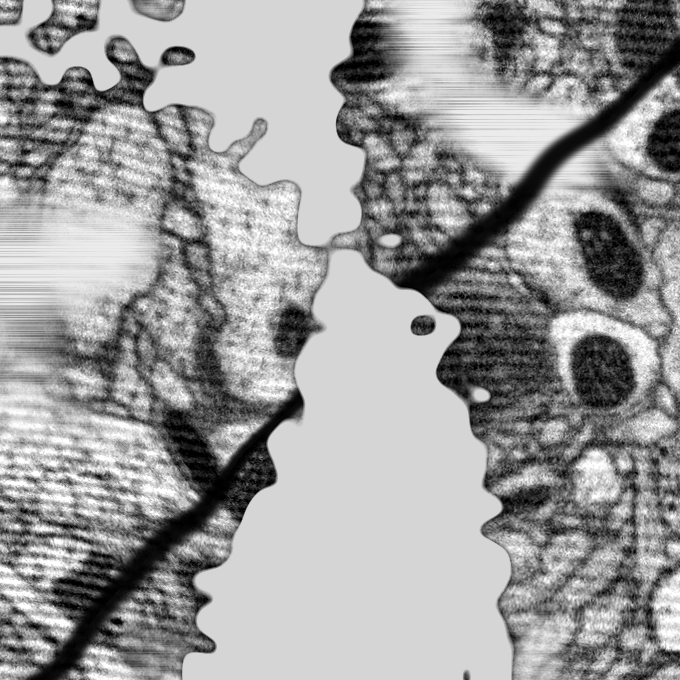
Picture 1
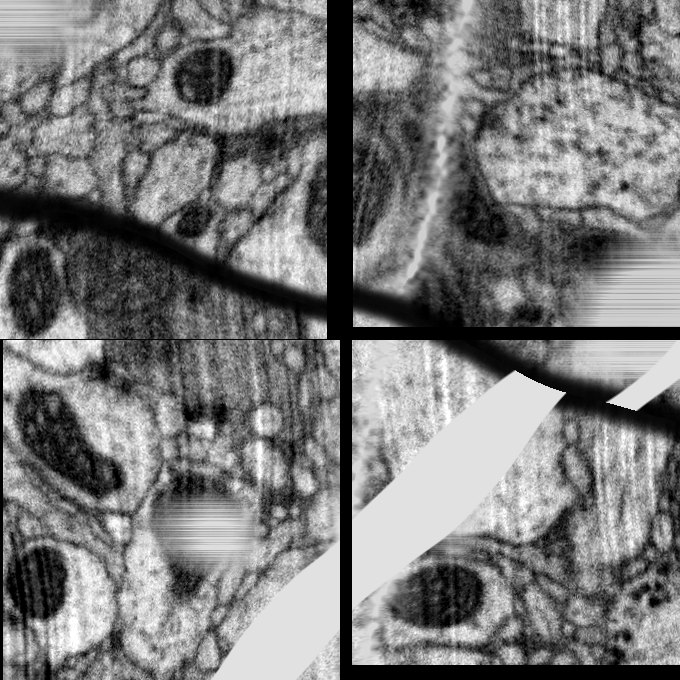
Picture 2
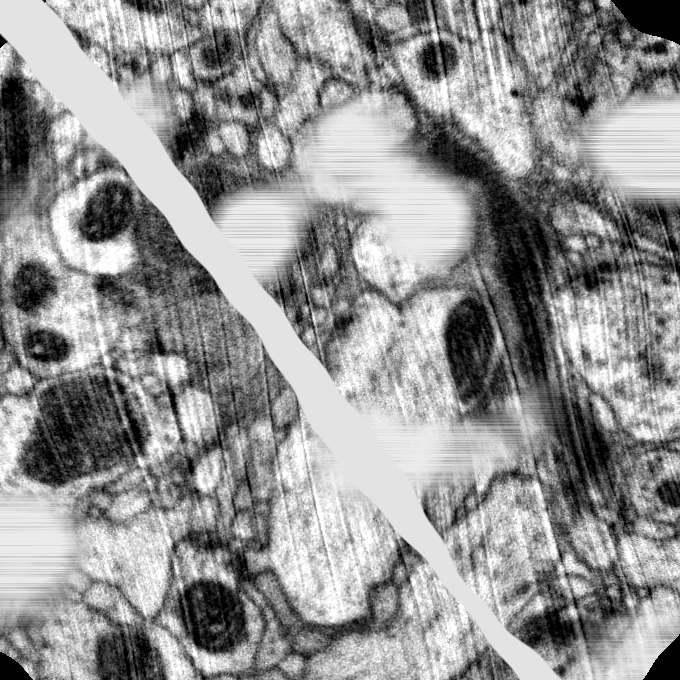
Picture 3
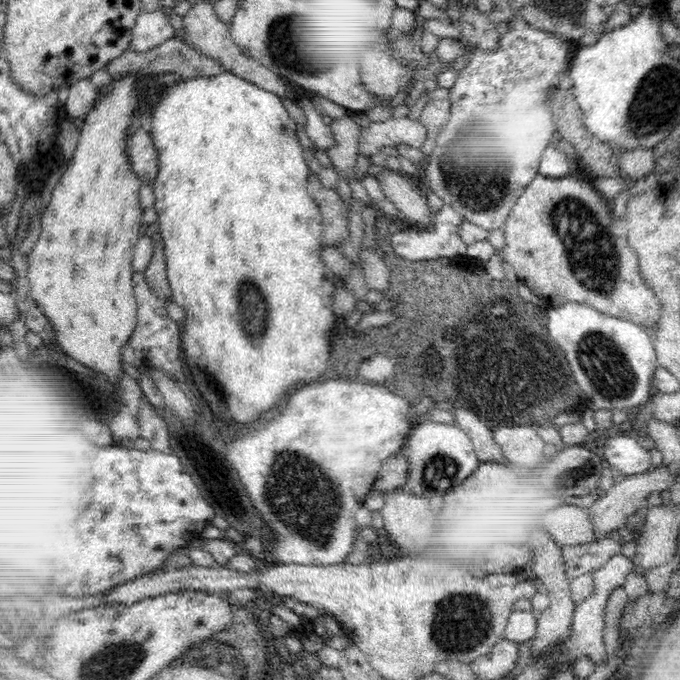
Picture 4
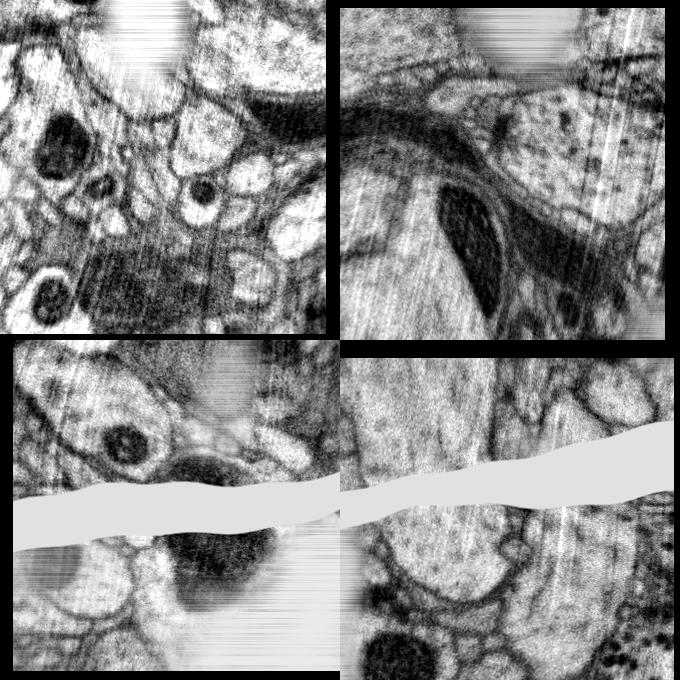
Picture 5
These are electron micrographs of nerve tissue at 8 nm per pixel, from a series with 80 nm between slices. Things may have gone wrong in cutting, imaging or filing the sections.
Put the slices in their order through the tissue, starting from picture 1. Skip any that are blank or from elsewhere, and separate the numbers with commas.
1, 4, 2, 3, 5

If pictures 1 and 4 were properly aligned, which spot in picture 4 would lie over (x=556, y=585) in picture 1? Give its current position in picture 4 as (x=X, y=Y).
(x=604, y=540)

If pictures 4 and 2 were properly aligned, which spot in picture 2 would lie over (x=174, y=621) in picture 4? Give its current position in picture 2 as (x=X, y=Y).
(x=512, y=17)

